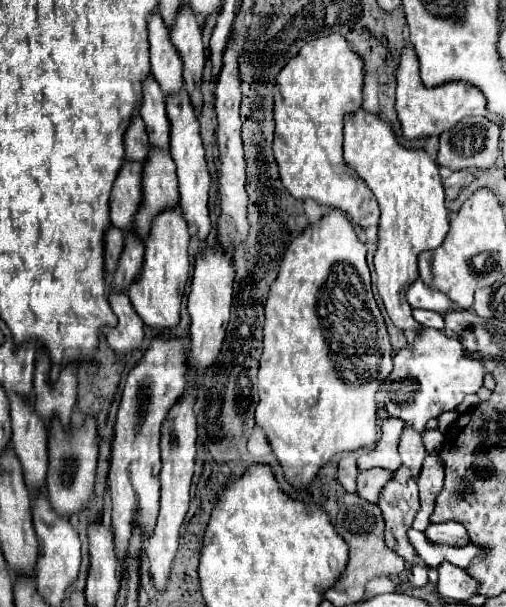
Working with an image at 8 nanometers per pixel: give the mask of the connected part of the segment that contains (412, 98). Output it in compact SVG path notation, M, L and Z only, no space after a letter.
M404 46L400 64L396 70L396 114L402 124L402 132L408 140L424 138L424 136L438 136L444 130L450 130L458 124L458 120L468 116L486 116L486 98L476 86L468 82L446 82L442 86L426 88L418 74L418 58L414 48Z

